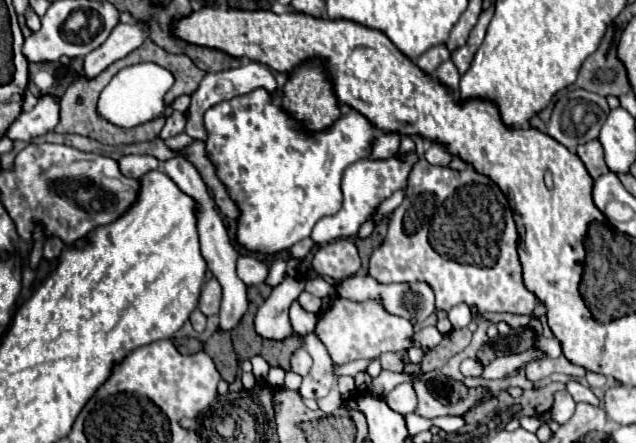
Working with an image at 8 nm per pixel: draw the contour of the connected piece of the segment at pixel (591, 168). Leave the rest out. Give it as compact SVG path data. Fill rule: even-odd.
M592 140L592 142L588 142L588 144L578 146L578 156L580 156L580 160L584 162L588 174L590 174L594 180L596 180L598 176L610 172L608 166L606 166L606 162L604 162L604 152L602 152L602 146L600 146L598 140Z

